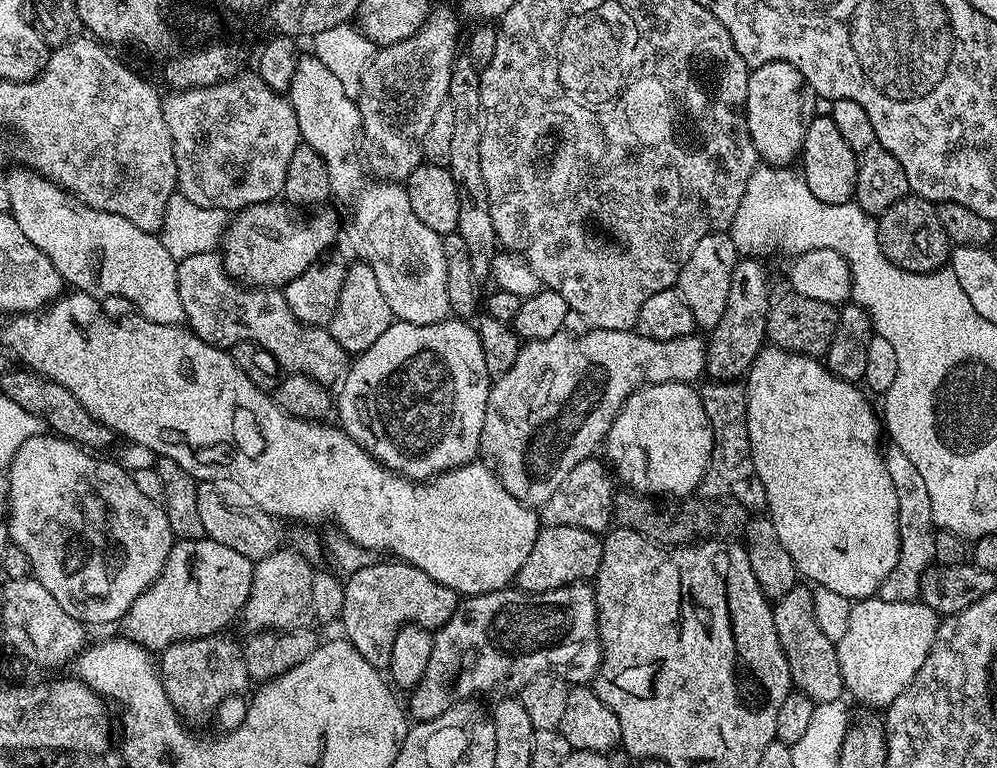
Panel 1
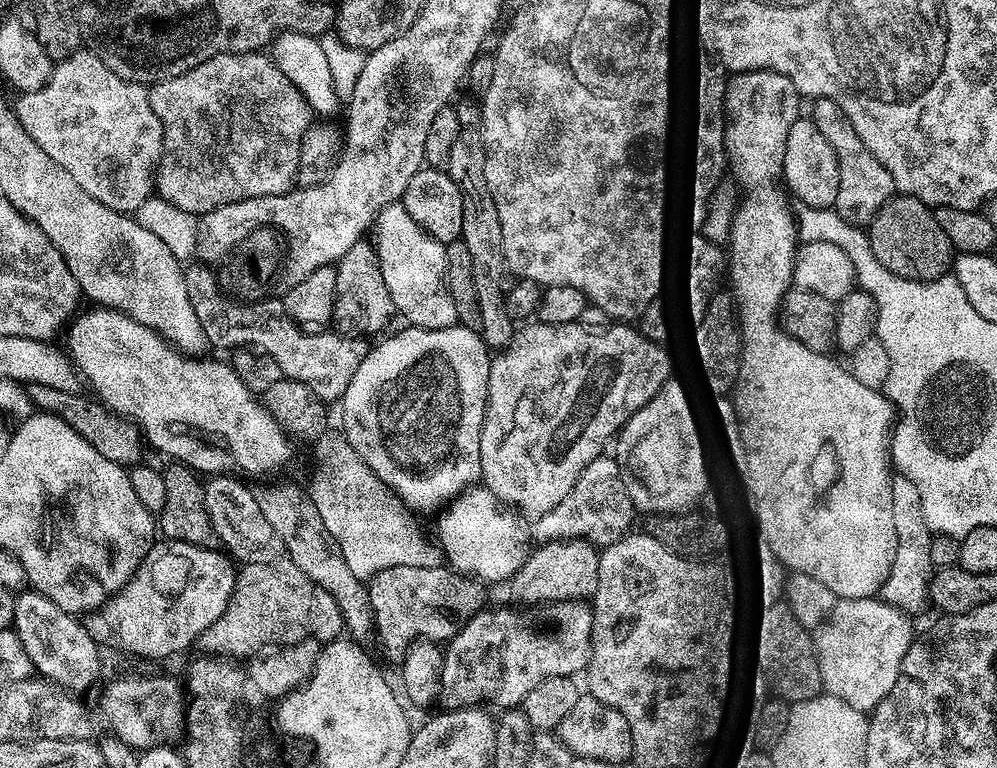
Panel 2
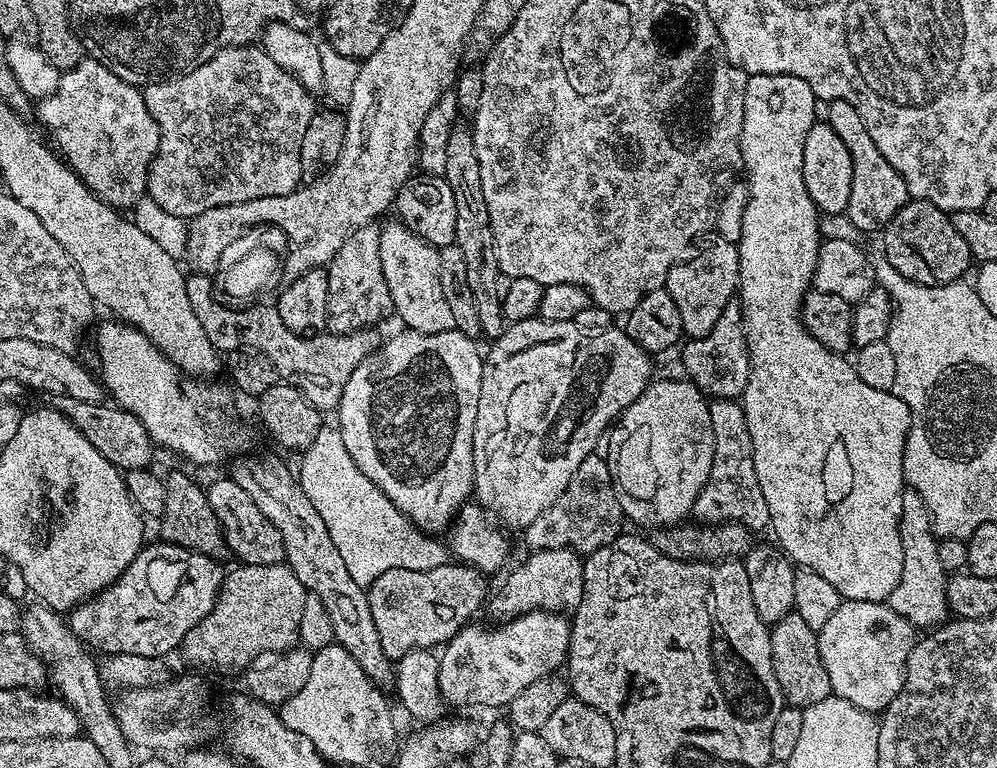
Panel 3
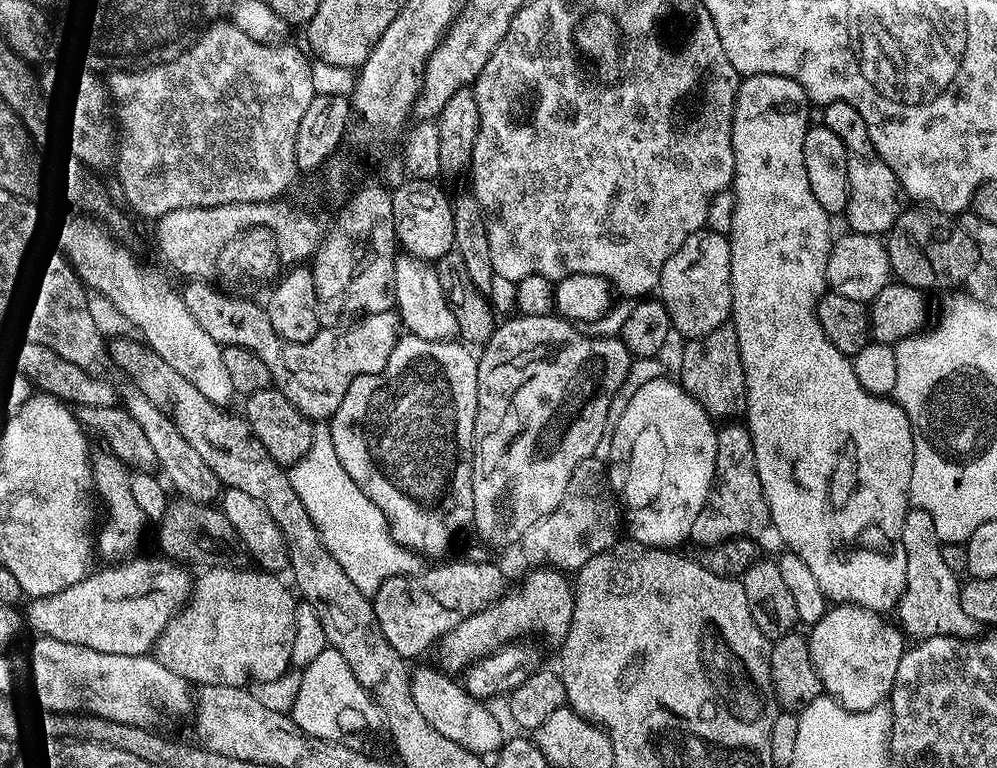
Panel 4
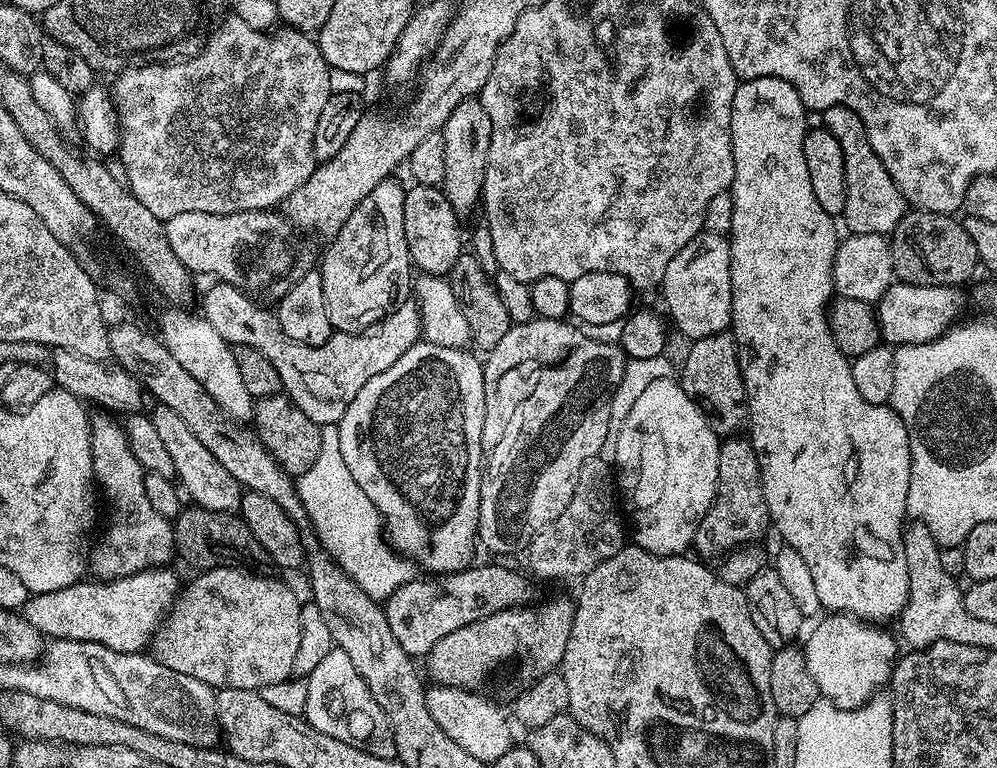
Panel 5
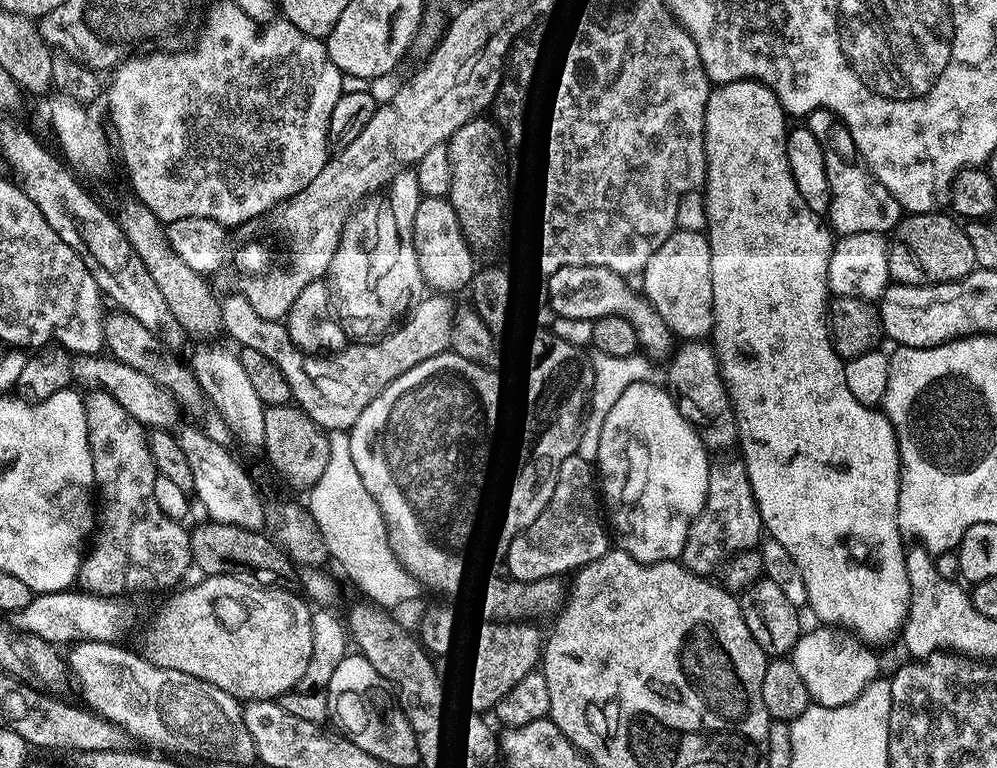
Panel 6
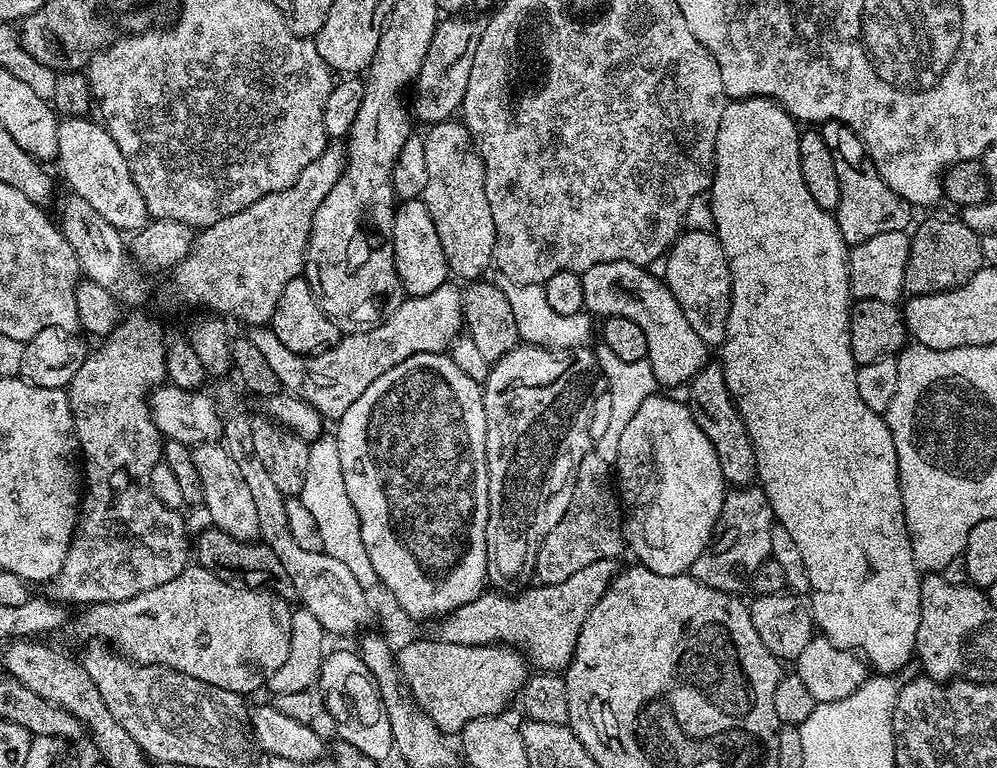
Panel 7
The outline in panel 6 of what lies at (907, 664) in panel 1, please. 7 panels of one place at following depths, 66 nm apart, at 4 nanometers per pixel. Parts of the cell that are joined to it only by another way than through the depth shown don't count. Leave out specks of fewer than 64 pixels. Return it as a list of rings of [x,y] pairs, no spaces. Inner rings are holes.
[[[816,626],[813,632],[805,631],[801,635],[800,641],[791,650],[790,659],[810,694],[812,704],[820,704],[824,708],[837,708],[854,702],[864,693],[868,683],[881,675],[880,660],[871,651],[875,652],[865,641],[835,626]]]

